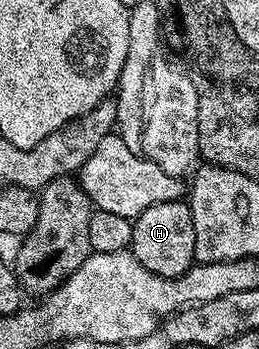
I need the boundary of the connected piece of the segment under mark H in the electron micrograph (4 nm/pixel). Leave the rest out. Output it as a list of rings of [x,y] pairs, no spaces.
[[[185,199],[156,202],[156,206],[148,206],[148,210],[135,216],[133,222],[132,242],[128,251],[137,258],[140,266],[152,270],[152,274],[160,278],[169,280],[182,276],[189,268],[194,267],[196,230],[192,226],[192,210]]]

